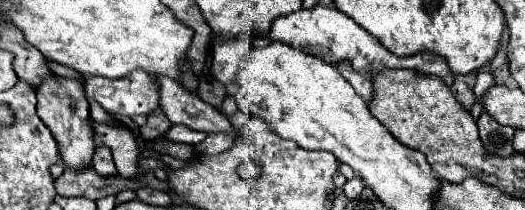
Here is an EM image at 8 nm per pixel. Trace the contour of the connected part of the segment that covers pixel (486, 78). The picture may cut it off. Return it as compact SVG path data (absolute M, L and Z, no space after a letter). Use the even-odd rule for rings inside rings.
M480 72L474 86L474 93L480 99L484 93L494 84L494 78L490 73Z

